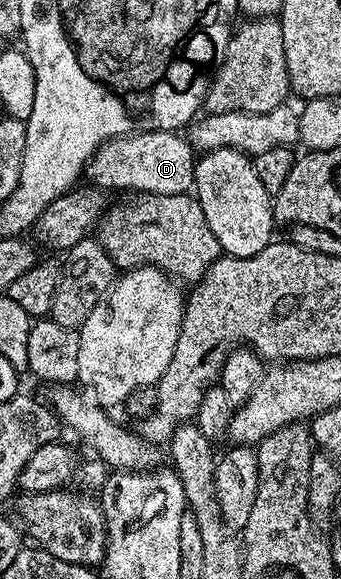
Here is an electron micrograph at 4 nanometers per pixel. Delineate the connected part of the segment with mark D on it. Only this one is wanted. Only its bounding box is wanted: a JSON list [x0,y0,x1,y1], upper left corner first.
[85,130,196,194]

